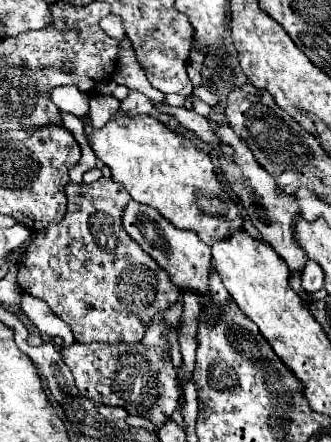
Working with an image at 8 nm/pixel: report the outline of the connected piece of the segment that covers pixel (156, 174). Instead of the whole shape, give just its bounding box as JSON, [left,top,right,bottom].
[85,115,243,245]

